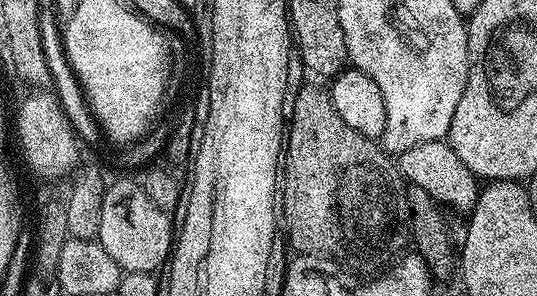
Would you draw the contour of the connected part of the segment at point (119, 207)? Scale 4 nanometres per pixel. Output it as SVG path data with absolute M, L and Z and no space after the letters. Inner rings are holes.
M116 180L107 185L102 198L102 226L98 243L104 247L106 254L118 262L124 272L159 273L169 263L174 247L174 224L171 224L169 213L163 212L150 200L143 183L136 180Z

